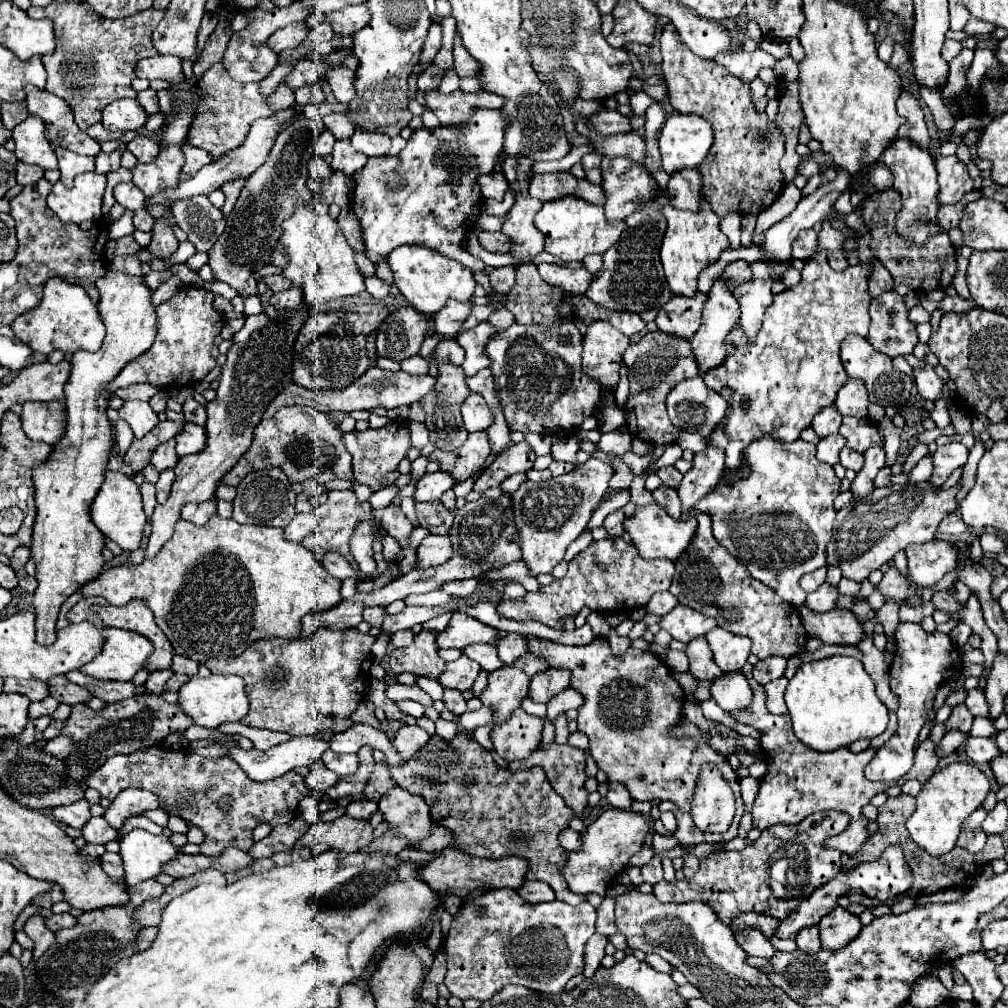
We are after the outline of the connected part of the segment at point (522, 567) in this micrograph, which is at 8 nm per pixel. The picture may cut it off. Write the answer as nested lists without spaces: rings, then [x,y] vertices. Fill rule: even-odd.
[[[515,561],[515,563],[509,563],[509,565],[505,565],[503,569],[491,569],[491,571],[487,571],[483,577],[481,577],[483,581],[501,581],[501,579],[513,579],[513,581],[517,581],[517,583],[521,583],[527,591],[537,591],[539,589],[539,583],[537,583],[537,579],[535,577],[531,577],[529,575],[529,569],[527,569],[527,565],[525,565],[525,561]]]

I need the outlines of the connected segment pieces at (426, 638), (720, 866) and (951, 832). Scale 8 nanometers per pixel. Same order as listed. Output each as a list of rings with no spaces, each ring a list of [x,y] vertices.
[[[423,629],[419,635],[415,635],[415,641],[409,647],[393,651],[389,659],[391,671],[395,675],[409,671],[413,675],[423,675],[437,681],[445,669],[445,661],[437,653],[435,637],[437,637],[435,631]]]
[[[825,811],[805,817],[799,825],[769,827],[745,849],[715,853],[701,861],[701,867],[691,881],[661,881],[653,887],[653,893],[665,901],[665,897],[675,899],[681,897],[687,887],[695,887],[725,923],[731,923],[735,917],[749,911],[785,919],[813,889],[821,887],[841,871],[841,853],[837,849],[827,849],[823,841],[839,835],[847,823],[849,817],[845,817],[845,813]]]
[[[951,763],[935,771],[917,795],[915,813],[907,819],[907,831],[911,833],[911,839],[931,855],[949,853],[957,843],[961,823],[983,803],[987,793],[989,779],[975,763]]]

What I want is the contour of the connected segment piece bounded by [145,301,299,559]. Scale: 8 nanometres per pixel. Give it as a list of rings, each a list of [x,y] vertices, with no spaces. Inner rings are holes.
[[[263,301],[263,313],[259,315],[249,315],[245,319],[245,325],[239,333],[233,335],[233,345],[227,351],[227,363],[223,365],[221,371],[221,381],[219,381],[219,389],[217,389],[217,399],[211,401],[207,405],[207,447],[201,453],[189,455],[189,457],[181,457],[179,463],[175,465],[175,483],[171,487],[171,493],[167,497],[167,501],[163,505],[155,507],[153,513],[153,531],[149,535],[149,547],[145,551],[145,559],[153,559],[157,555],[157,551],[163,547],[163,543],[173,535],[173,527],[179,519],[181,507],[189,501],[209,501],[215,495],[215,489],[219,485],[219,481],[223,479],[223,475],[227,471],[231,471],[231,467],[237,465],[237,461],[241,459],[241,455],[251,447],[253,443],[253,431],[257,427],[257,423],[261,421],[265,407],[277,397],[277,393],[281,393],[281,389],[285,389],[285,385],[289,385],[291,373],[293,373],[293,347],[295,347],[295,339],[299,335],[297,331],[297,317],[291,317],[291,311],[277,311],[273,309],[273,305],[269,305],[267,301]]]

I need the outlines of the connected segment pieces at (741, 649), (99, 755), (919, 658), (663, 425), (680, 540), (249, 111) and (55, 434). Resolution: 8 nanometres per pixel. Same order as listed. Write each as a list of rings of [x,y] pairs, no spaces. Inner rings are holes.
[[[721,627],[711,629],[705,637],[707,637],[707,643],[713,651],[713,659],[721,667],[723,673],[739,671],[747,663],[747,657],[751,653],[751,639],[749,637],[729,633]]]
[[[143,693],[141,697],[109,703],[107,711],[101,713],[91,711],[87,705],[75,705],[63,729],[63,733],[71,735],[77,745],[75,753],[65,759],[69,763],[69,773],[73,779],[79,779],[85,785],[85,773],[89,773],[89,769],[97,769],[97,765],[101,765],[101,761],[105,761],[107,757],[153,747],[169,733],[183,731],[191,725],[193,719],[189,719],[189,715],[183,713],[177,703],[167,703],[161,695],[153,693]]]
[[[899,623],[899,627],[895,629],[895,648],[895,659],[891,661],[889,677],[891,677],[891,689],[899,695],[899,709],[897,709],[899,727],[895,735],[875,753],[871,763],[865,767],[865,777],[869,781],[883,781],[883,783],[899,781],[903,775],[911,771],[917,735],[925,721],[927,711],[933,707],[937,687],[941,683],[947,683],[949,679],[959,677],[963,663],[959,649],[953,645],[947,633],[939,633],[939,631],[927,633],[917,623]]]
[[[653,331],[653,333],[643,335],[639,341],[631,343],[623,355],[623,361],[629,367],[629,389],[631,389],[627,405],[623,407],[629,431],[635,437],[655,447],[673,443],[681,431],[679,427],[671,423],[667,415],[665,397],[679,381],[699,375],[697,359],[693,357],[693,349],[691,349],[691,341],[681,339],[681,337],[671,337],[661,331]]]
[[[659,505],[637,507],[635,517],[633,519],[625,519],[623,525],[625,525],[625,531],[631,535],[631,541],[637,547],[639,555],[645,557],[647,561],[649,559],[671,559],[671,561],[677,561],[689,549],[693,537],[697,535],[697,519],[695,517],[689,517],[687,521],[673,519]]]
[[[217,63],[211,69],[207,69],[203,75],[203,99],[197,105],[197,115],[189,129],[189,143],[209,151],[213,161],[219,161],[221,155],[233,151],[245,141],[249,127],[255,119],[273,117],[273,115],[275,111],[271,111],[267,97],[261,95],[257,81],[239,83],[229,75],[223,63]]]
[[[25,403],[21,413],[23,431],[33,441],[43,441],[49,445],[57,445],[65,435],[65,425],[57,421],[57,409],[63,409],[61,403],[49,403],[49,409],[41,403]]]

